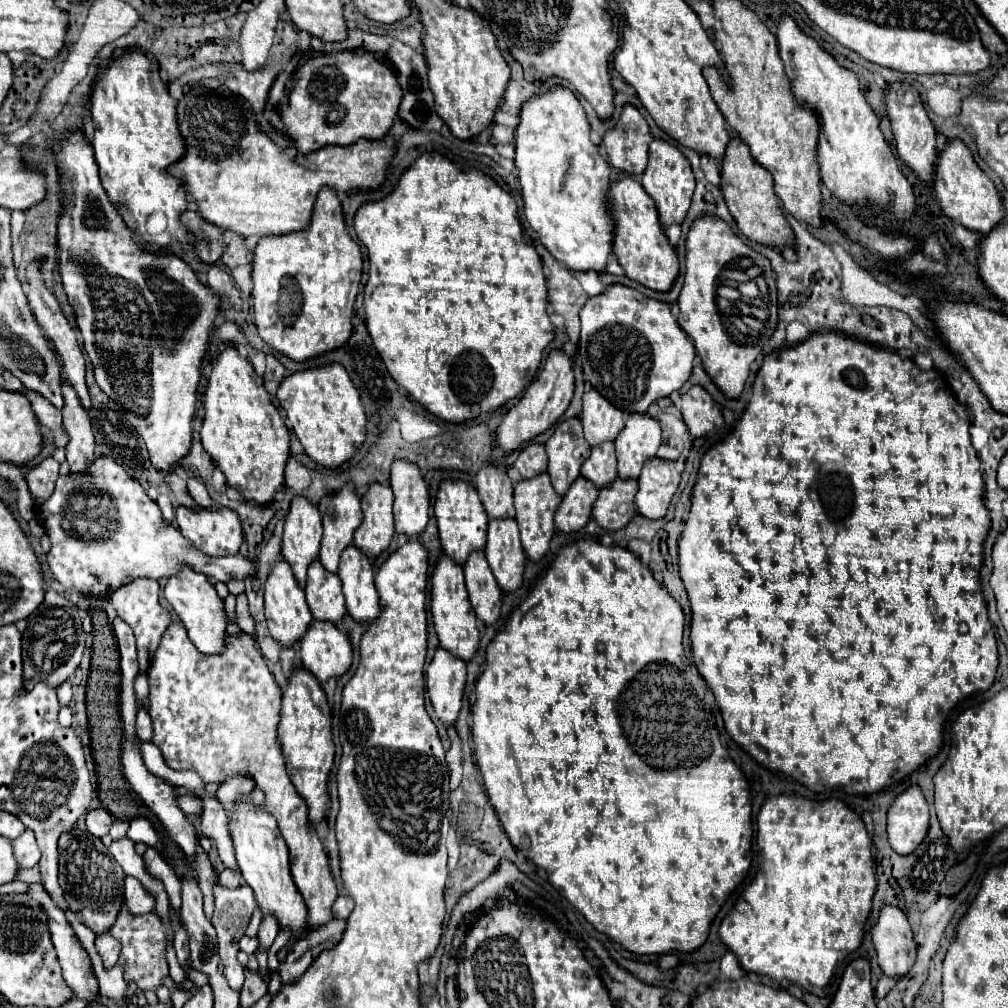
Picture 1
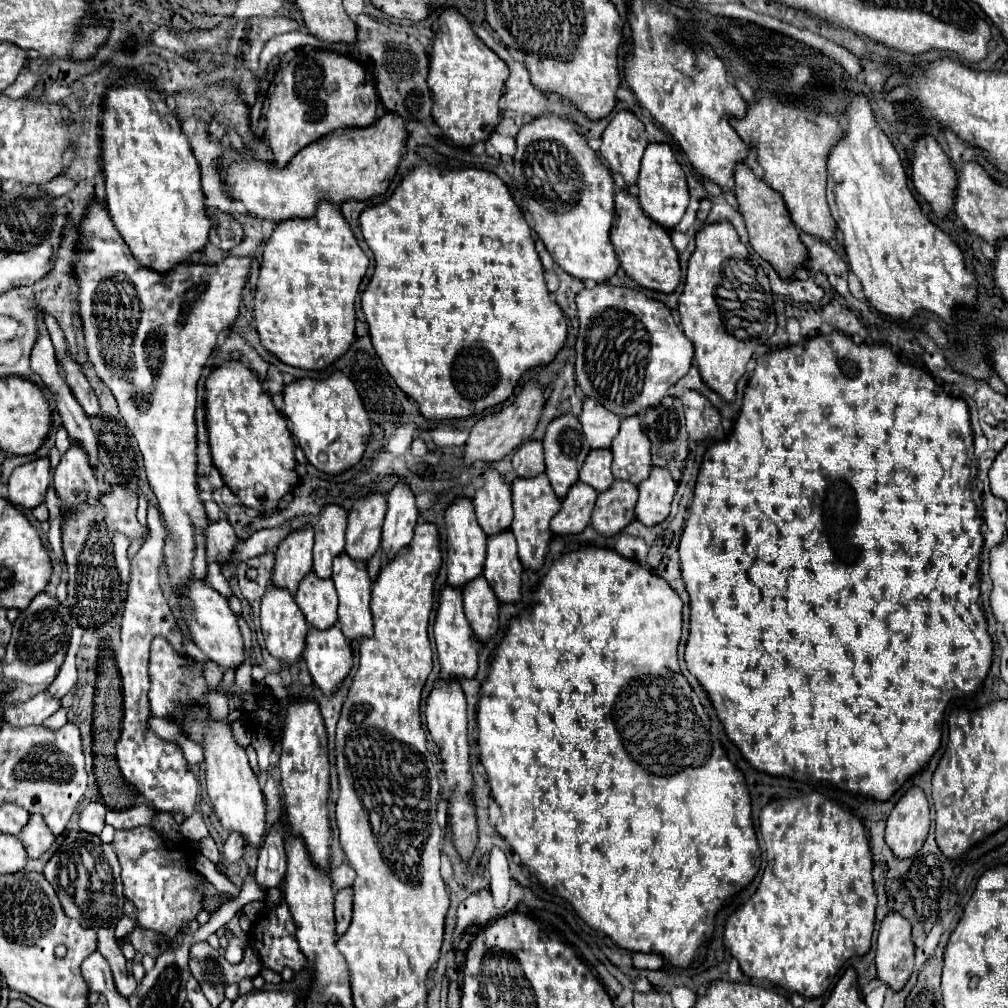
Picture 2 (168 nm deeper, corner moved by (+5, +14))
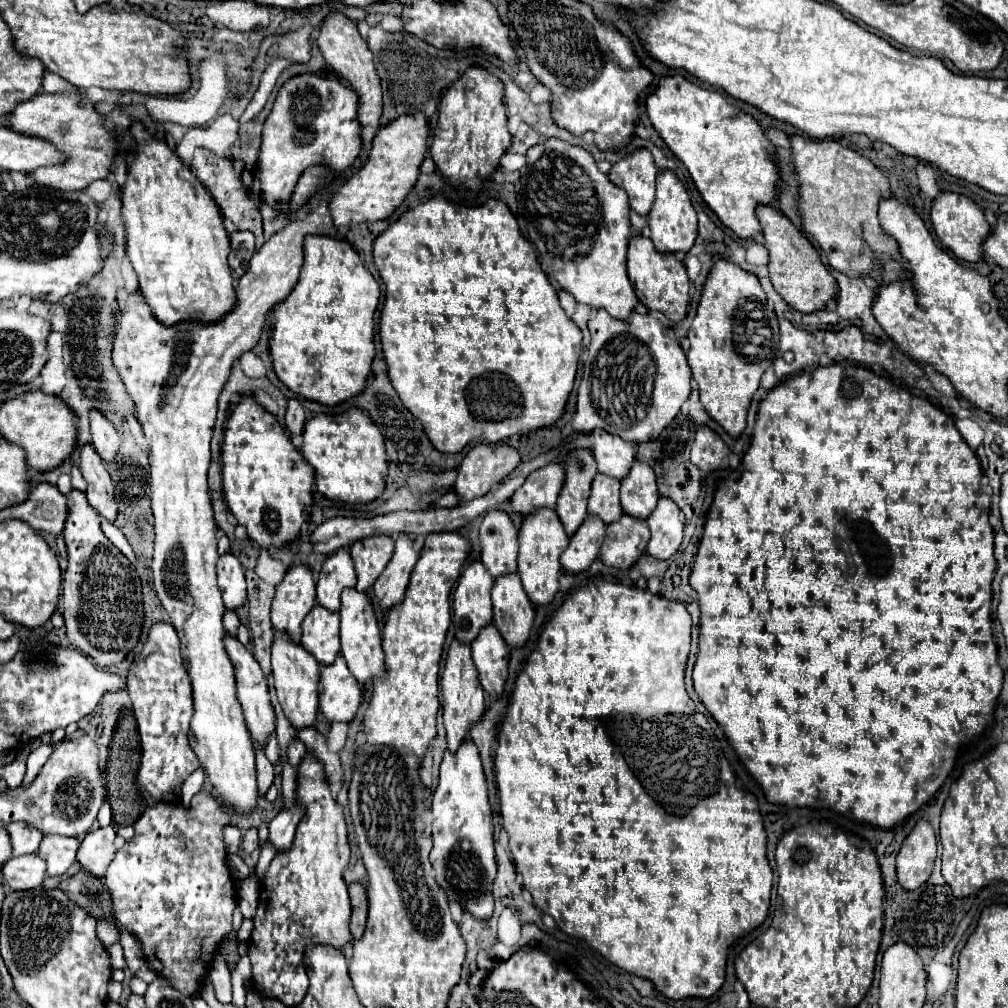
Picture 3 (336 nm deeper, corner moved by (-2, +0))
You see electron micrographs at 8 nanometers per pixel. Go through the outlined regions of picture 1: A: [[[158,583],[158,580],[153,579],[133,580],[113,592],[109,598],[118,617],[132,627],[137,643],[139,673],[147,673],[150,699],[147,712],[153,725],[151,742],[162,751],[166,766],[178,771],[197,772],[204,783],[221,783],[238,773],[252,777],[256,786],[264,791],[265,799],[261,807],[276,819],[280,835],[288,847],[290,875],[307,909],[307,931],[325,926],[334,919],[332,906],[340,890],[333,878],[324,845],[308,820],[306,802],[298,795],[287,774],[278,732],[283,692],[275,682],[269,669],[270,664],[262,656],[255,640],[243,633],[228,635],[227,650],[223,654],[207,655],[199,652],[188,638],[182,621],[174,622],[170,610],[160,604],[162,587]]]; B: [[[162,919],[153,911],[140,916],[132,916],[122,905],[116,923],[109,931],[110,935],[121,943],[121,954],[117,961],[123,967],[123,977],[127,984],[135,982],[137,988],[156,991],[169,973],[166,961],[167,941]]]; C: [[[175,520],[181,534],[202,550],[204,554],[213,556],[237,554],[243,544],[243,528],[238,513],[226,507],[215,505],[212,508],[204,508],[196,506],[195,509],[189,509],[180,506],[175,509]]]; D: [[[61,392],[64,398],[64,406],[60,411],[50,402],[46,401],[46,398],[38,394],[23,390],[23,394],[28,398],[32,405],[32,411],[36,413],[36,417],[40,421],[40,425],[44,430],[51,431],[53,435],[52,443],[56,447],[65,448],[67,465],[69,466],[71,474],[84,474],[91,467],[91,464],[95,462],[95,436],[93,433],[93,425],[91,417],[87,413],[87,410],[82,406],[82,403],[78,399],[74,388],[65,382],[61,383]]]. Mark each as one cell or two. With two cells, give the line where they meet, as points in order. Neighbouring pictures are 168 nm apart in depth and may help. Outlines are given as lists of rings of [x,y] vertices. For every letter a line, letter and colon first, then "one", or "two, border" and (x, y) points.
A: two, border (172, 620), (161, 636), (147, 672)
B: one
C: one
D: two, border (61, 411), (62, 426), (68, 436), (65, 447)

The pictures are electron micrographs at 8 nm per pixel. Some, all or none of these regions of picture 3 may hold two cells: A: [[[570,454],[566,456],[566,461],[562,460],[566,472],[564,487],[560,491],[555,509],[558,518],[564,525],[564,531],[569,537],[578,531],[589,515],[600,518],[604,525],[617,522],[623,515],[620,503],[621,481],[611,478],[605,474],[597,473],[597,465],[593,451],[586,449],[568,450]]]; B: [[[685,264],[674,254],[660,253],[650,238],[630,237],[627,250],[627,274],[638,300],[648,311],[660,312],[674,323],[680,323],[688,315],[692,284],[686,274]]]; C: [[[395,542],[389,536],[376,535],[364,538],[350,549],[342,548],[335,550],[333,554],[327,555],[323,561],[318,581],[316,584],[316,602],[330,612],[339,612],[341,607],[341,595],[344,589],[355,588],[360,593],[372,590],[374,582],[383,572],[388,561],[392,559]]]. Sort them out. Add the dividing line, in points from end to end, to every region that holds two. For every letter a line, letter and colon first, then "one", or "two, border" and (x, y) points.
A: two, border (597, 473), (591, 481), (590, 493), (587, 497), (586, 510), (588, 515)
B: one
C: two, border (349, 549), (349, 555), (356, 576), (355, 587)

